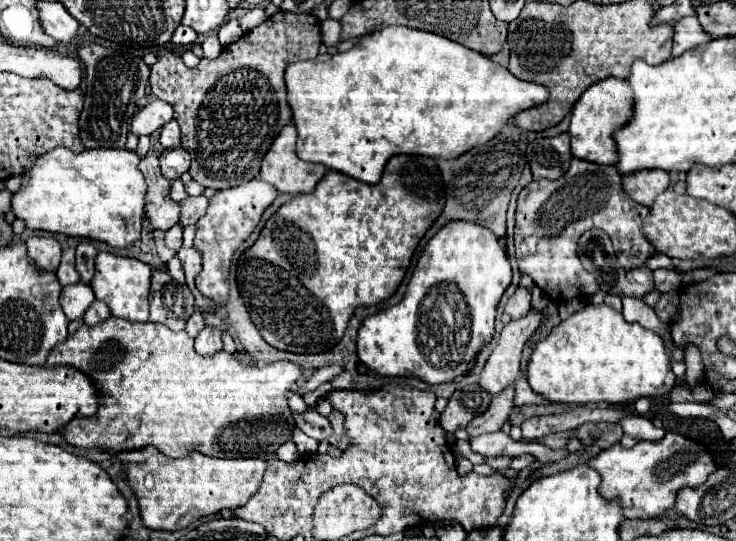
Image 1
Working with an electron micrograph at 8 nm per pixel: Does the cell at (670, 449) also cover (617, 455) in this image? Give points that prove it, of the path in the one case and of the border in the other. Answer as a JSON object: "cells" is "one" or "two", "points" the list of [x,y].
{"cells":"one","points":[[648,459]]}

